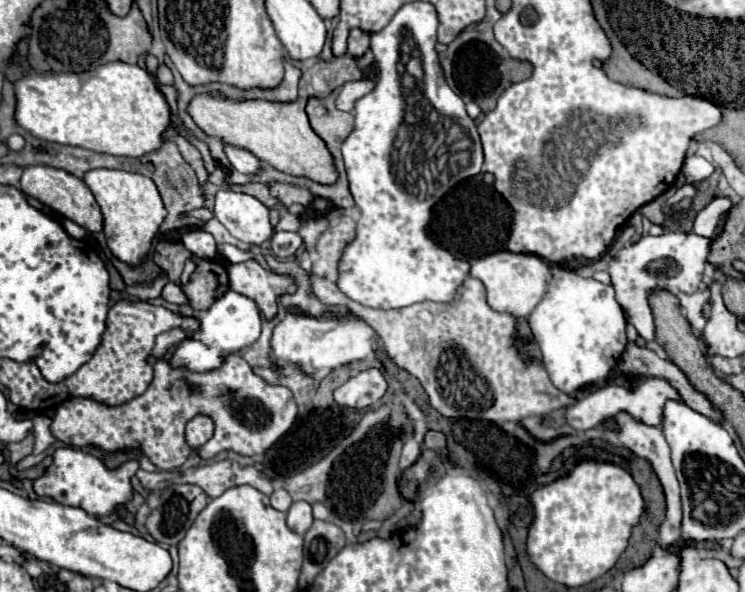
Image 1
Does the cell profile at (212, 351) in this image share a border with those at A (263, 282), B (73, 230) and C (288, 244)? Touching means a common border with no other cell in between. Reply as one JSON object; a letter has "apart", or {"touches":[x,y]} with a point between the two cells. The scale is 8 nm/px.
{"A":{"touches":[250,298]},"B":"apart","C":"apart"}

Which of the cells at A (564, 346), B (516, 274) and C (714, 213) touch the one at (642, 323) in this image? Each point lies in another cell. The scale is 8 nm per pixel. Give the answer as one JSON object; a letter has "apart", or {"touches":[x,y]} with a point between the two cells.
{"A":{"touches":[619,303]},"B":"apart","C":{"touches":[701,235]}}

